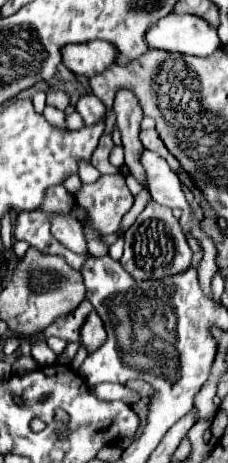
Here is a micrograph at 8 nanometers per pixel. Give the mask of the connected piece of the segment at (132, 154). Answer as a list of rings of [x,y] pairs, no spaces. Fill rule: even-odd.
[[[120,90],[116,94],[116,100],[114,100],[114,112],[118,116],[116,126],[122,132],[122,146],[124,146],[124,154],[126,154],[126,166],[130,168],[136,182],[144,190],[148,190],[148,178],[146,178],[144,166],[140,164],[140,156],[144,152],[144,146],[138,138],[140,122],[144,118],[142,106],[140,106],[138,98],[134,94],[130,94],[130,90]]]

